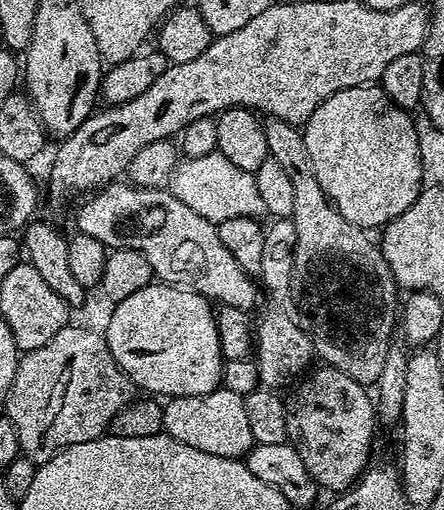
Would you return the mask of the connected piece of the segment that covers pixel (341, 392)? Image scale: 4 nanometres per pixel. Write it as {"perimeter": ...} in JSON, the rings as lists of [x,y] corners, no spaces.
{"perimeter":[[[320,366],[313,369],[297,383],[291,396],[285,401],[286,428],[289,445],[293,446],[302,457],[302,462],[310,472],[317,487],[330,490],[332,494],[343,493],[359,481],[359,477],[368,468],[371,459],[374,428],[378,426],[375,401],[367,387],[352,380],[345,373],[332,367]]]}

